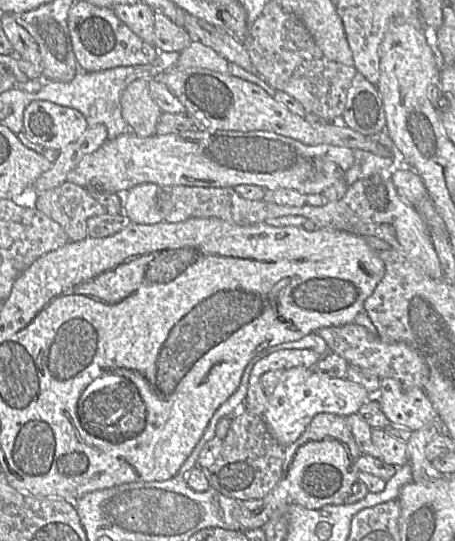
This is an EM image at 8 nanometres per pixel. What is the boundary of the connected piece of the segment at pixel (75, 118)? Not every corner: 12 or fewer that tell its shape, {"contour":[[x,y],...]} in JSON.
{"contour":[[32,101],[23,132],[60,151],[88,128],[77,109]]}

